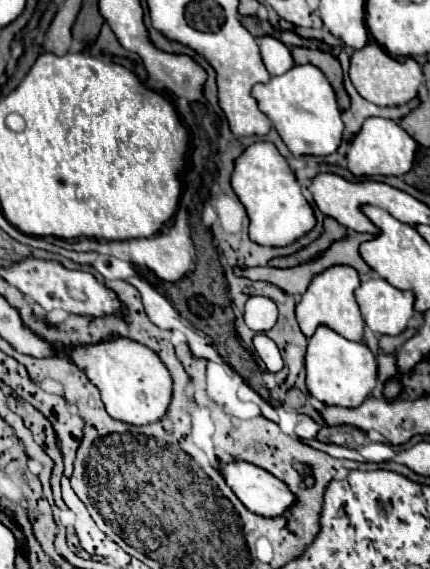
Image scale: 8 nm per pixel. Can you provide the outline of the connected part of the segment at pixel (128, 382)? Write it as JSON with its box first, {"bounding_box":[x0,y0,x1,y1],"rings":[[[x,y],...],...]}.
{"bounding_box":[72,338,172,426],"rings":[[[112,338],[108,344],[74,348],[72,360],[86,370],[106,400],[106,412],[120,422],[144,426],[162,420],[172,402],[172,378],[160,358],[146,346],[128,338]]]}

